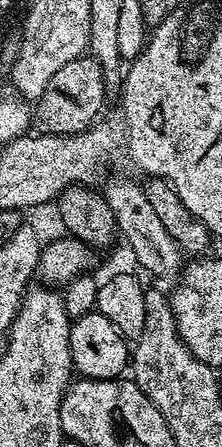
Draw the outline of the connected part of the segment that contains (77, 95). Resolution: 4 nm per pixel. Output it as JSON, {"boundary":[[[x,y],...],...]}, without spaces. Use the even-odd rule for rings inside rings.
{"boundary":[[[84,56],[69,60],[49,80],[49,88],[34,103],[33,118],[38,129],[49,134],[79,134],[92,125],[91,121],[103,106],[103,73],[94,58]]]}

